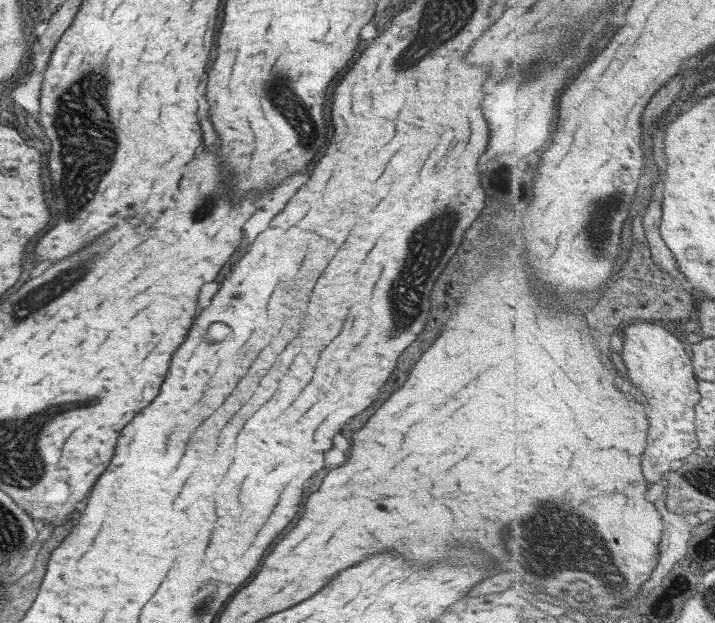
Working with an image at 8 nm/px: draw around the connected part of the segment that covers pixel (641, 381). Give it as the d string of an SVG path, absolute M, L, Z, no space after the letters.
M638 320L622 325L619 332L622 336L621 359L627 370L627 376L632 384L641 391L647 400L649 408L644 409L649 418L649 432L647 433L647 448L643 452L643 476L651 482L660 483L664 478L655 478L655 472L667 472L673 460L683 460L699 449L697 434L695 434L695 406L699 404L699 390L695 380L695 370L689 352L685 350L683 342L677 338L674 331L669 331L665 324L651 324L646 320Z

